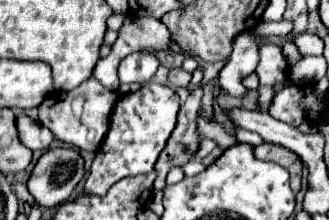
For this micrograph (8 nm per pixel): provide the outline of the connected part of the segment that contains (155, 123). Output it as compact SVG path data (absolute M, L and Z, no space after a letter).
M148 81L134 93L122 95L114 105L106 139L96 151L94 163L90 167L90 175L84 183L84 193L106 195L106 191L116 181L124 177L150 173L176 125L178 109L180 109L178 95L170 87L154 83L154 81Z

